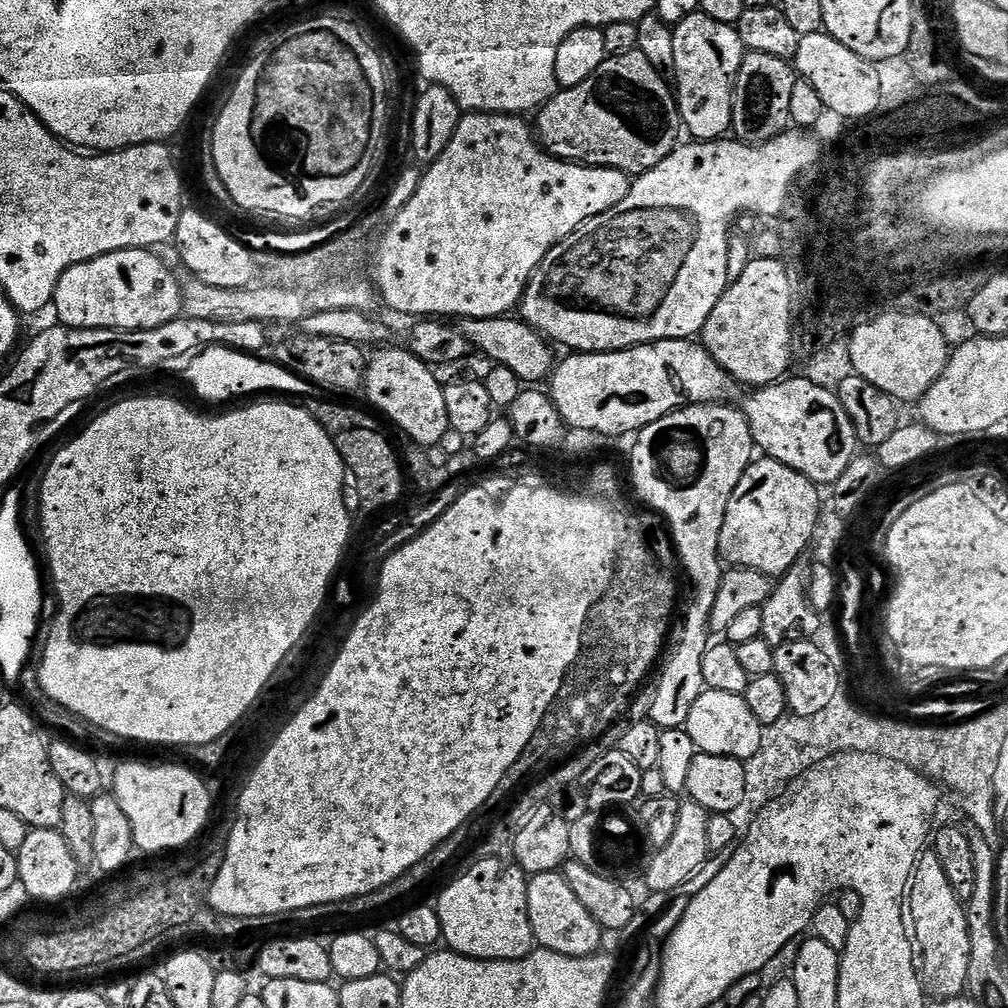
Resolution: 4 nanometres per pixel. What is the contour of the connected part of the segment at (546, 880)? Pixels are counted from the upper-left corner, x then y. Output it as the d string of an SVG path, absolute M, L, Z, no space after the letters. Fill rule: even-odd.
M560 872L528 876L526 906L530 914L532 938L539 947L574 958L593 956L601 951L600 943L606 937L605 929L598 922L594 922L590 910L582 906L578 894L570 890L570 882L566 882Z

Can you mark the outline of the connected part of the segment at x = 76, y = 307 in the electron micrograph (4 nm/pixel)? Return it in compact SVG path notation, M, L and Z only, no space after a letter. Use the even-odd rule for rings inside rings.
M127 248L107 252L90 262L70 266L58 278L52 299L56 316L66 328L105 328L120 332L154 330L177 319L184 310L184 289L171 267L155 251Z

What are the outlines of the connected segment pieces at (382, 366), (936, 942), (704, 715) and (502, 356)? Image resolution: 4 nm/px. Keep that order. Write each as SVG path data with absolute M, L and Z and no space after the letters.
M380 346L376 352L367 357L364 370L363 395L368 395L368 400L380 412L385 412L410 439L421 446L439 444L441 440L449 435L450 429L446 418L446 398L444 397L444 384L435 376L433 365L427 364L425 360L419 360L412 352L411 347L384 348Z
M925 850L920 854L916 871L912 873L910 891L906 896L906 912L910 917L910 928L914 933L914 944L918 949L918 960L922 965L922 980L929 993L936 998L956 998L967 989L970 970L970 930L966 922L966 908L954 894L942 862L938 862L935 851Z
M705 690L690 709L690 718L684 723L683 729L690 734L690 738L694 738L697 750L747 762L754 758L754 754L758 754L758 746L762 746L765 725L760 724L754 714L750 714L750 706L746 706L743 696L722 694L722 690Z
M495 316L481 320L461 319L458 331L469 345L473 344L471 347L475 351L487 356L492 364L501 364L514 370L514 374L518 374L518 378L522 382L547 381L554 367L552 352L548 349L550 347L549 341L535 328L525 324L523 319L512 319L508 316Z

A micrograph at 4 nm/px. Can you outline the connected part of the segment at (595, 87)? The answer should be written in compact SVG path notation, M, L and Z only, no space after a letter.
M639 50L630 54L609 56L582 82L573 88L560 88L556 95L539 109L534 120L534 132L545 152L558 160L587 164L597 168L617 168L620 172L639 174L649 172L662 162L681 143L682 121L680 108L669 81Z

